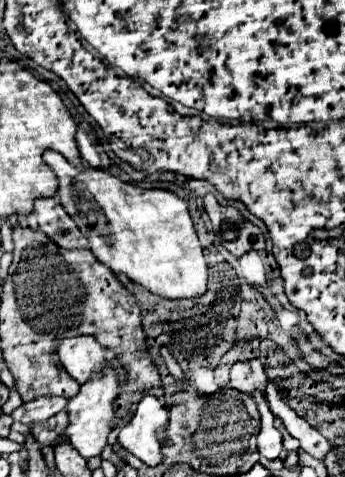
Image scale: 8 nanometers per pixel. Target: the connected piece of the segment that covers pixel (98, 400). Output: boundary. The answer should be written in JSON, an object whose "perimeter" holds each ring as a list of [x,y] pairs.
{"perimeter":[[[106,366],[102,372],[98,372],[96,376],[92,376],[90,382],[82,384],[80,392],[74,398],[70,398],[70,402],[68,402],[70,424],[52,442],[52,446],[60,444],[60,442],[70,442],[80,452],[80,456],[84,456],[84,458],[100,456],[102,448],[106,446],[106,438],[110,434],[110,422],[116,420],[114,400],[116,400],[118,390],[120,390],[120,382],[118,382],[118,376],[116,376],[116,372],[114,372],[112,366]]]}

